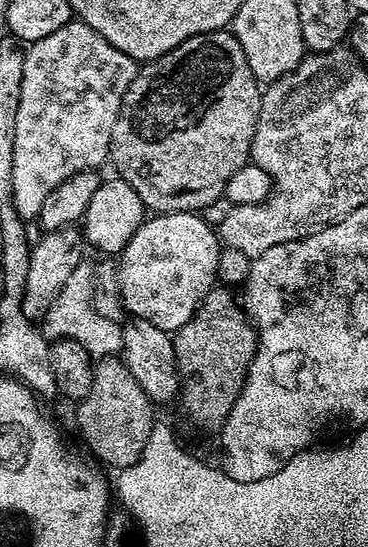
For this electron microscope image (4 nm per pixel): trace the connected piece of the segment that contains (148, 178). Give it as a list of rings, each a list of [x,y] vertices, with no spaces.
[[[230,30],[196,34],[192,38],[180,42],[180,46],[168,50],[168,54],[143,63],[124,94],[118,121],[112,130],[108,160],[111,165],[114,163],[114,168],[118,171],[115,172],[117,179],[128,182],[128,186],[132,186],[132,190],[136,190],[136,194],[140,194],[140,202],[154,214],[164,212],[197,213],[202,210],[198,208],[206,208],[209,204],[216,203],[218,199],[221,201],[226,195],[226,180],[232,174],[236,174],[236,170],[240,170],[250,160],[250,139],[260,114],[262,94],[263,89],[260,87],[260,82],[252,74],[252,66],[248,66],[248,58],[244,58],[244,50],[240,50],[240,42]]]

